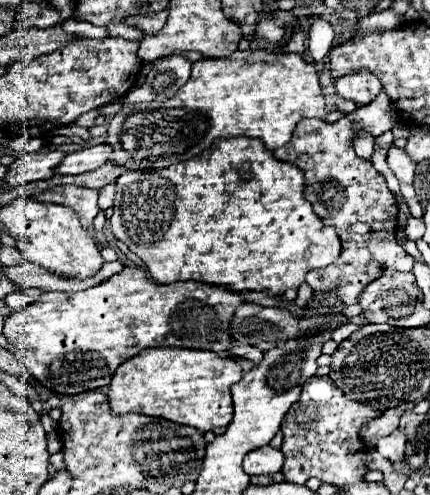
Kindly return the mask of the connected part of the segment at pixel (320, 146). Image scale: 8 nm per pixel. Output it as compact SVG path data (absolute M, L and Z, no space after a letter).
M384 89L373 102L334 124L326 124L318 118L304 118L304 122L296 124L292 142L280 150L274 150L278 160L290 162L304 172L306 200L312 204L316 216L324 224L336 228L342 240L340 258L332 266L312 270L306 282L316 292L336 290L344 304L356 304L358 296L372 280L394 272L410 272L414 266L414 258L408 256L396 242L398 204L394 194L388 190L384 176L374 170L372 162L356 156L352 148L352 138L356 136L356 132L352 132L354 122L360 122L362 128L374 137L394 128L396 114Z

